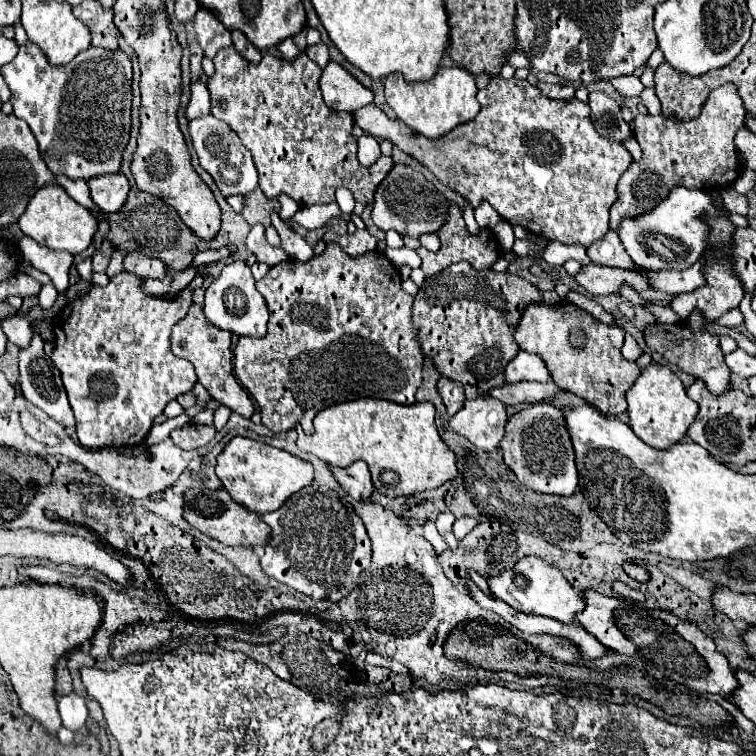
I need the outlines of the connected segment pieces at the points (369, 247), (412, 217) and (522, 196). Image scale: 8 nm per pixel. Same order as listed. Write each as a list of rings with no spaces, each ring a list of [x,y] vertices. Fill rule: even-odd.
[[[366,229],[364,231],[356,231],[354,235],[338,235],[334,231],[328,231],[324,235],[324,241],[336,241],[340,243],[340,247],[350,255],[350,257],[358,257],[362,253],[368,253],[368,251],[374,251],[378,247],[378,239],[372,237]]]
[[[394,165],[390,175],[378,185],[372,219],[378,229],[394,229],[400,235],[420,237],[424,233],[436,233],[448,219],[448,199],[438,193],[422,173],[414,171],[408,165]]]
[[[516,77],[490,79],[490,83],[478,91],[478,101],[482,105],[482,111],[476,119],[456,127],[454,131],[438,139],[422,139],[420,133],[412,131],[406,123],[398,119],[390,119],[376,105],[354,111],[354,123],[364,129],[364,133],[376,139],[386,139],[406,155],[414,157],[418,163],[430,169],[442,185],[462,195],[472,205],[472,209],[488,201],[506,223],[522,225],[526,231],[532,231],[538,237],[558,239],[566,245],[580,243],[588,247],[588,243],[600,239],[600,235],[610,229],[608,211],[616,201],[618,179],[632,163],[632,157],[624,149],[624,145],[596,135],[586,103],[578,99],[548,99],[540,93],[538,87]]]

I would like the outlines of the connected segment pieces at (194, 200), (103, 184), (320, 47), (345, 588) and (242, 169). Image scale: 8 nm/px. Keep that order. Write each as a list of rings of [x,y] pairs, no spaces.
[[[140,123],[138,147],[132,155],[130,171],[140,191],[156,195],[174,209],[180,209],[180,219],[184,219],[184,225],[188,225],[200,241],[212,241],[216,237],[220,231],[220,207],[208,185],[194,171],[178,123],[162,123],[160,131],[156,131],[154,123]]]
[[[122,173],[114,175],[100,175],[86,181],[90,189],[92,201],[104,211],[104,213],[116,213],[122,209],[124,199],[128,197],[130,185],[128,179]]]
[[[316,43],[312,47],[306,49],[306,55],[312,57],[320,67],[324,67],[328,63],[328,47],[324,43]]]
[[[308,485],[302,491],[294,493],[278,511],[262,515],[262,519],[270,525],[274,531],[272,537],[276,545],[266,545],[264,555],[262,555],[262,569],[268,577],[312,597],[314,601],[320,599],[330,599],[330,601],[340,601],[342,595],[348,595],[352,587],[358,581],[358,575],[370,567],[370,537],[366,533],[366,527],[362,519],[354,513],[352,505],[344,501],[346,497],[330,491],[328,487],[314,487]]]
[[[204,115],[188,123],[188,133],[198,155],[200,167],[212,175],[222,195],[248,195],[258,187],[258,173],[252,161],[252,153],[242,145],[240,137],[214,115]]]

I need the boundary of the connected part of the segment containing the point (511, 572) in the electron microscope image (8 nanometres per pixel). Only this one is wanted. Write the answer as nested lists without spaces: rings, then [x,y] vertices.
[[[534,555],[520,559],[512,569],[502,571],[500,575],[488,575],[486,581],[494,597],[506,601],[510,607],[526,615],[544,615],[562,623],[574,623],[574,615],[584,609],[580,593],[574,587],[570,587],[564,575],[554,565]]]

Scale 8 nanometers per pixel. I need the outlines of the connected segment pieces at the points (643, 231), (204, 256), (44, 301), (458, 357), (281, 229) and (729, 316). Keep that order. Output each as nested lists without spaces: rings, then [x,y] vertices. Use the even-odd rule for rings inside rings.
[[[674,187],[668,197],[648,213],[642,213],[638,217],[624,217],[616,233],[636,265],[652,269],[688,269],[702,257],[708,235],[708,225],[704,223],[704,217],[710,215],[718,215],[718,209],[712,205],[712,197],[708,193],[700,189]]]
[[[223,247],[218,251],[214,250],[207,250],[204,252],[197,253],[189,265],[191,266],[200,266],[201,264],[207,265],[210,262],[218,261],[222,258],[227,257],[231,254],[231,251],[228,247]]]
[[[46,283],[46,285],[42,285],[42,287],[40,287],[38,299],[40,299],[42,309],[52,307],[52,305],[54,305],[54,301],[56,301],[56,297],[58,297],[58,291],[56,291],[56,287],[52,287],[52,283]]]
[[[452,263],[440,275],[428,277],[420,287],[414,301],[414,323],[420,331],[420,343],[424,355],[432,359],[444,377],[460,383],[466,391],[466,399],[476,399],[486,395],[494,387],[504,385],[504,367],[516,357],[518,345],[514,343],[514,331],[520,315],[530,303],[542,303],[540,291],[518,275],[496,273],[496,271],[476,271],[468,263]]]
[[[272,213],[272,225],[274,225],[274,229],[276,229],[278,235],[280,235],[282,249],[284,249],[292,259],[310,261],[310,259],[314,257],[312,247],[310,247],[298,233],[294,233],[294,231],[280,219],[278,213]]]
[[[732,309],[732,311],[728,311],[724,317],[720,317],[718,323],[724,325],[724,327],[738,327],[738,325],[744,323],[744,317],[742,317],[742,313],[740,313],[738,309]]]

